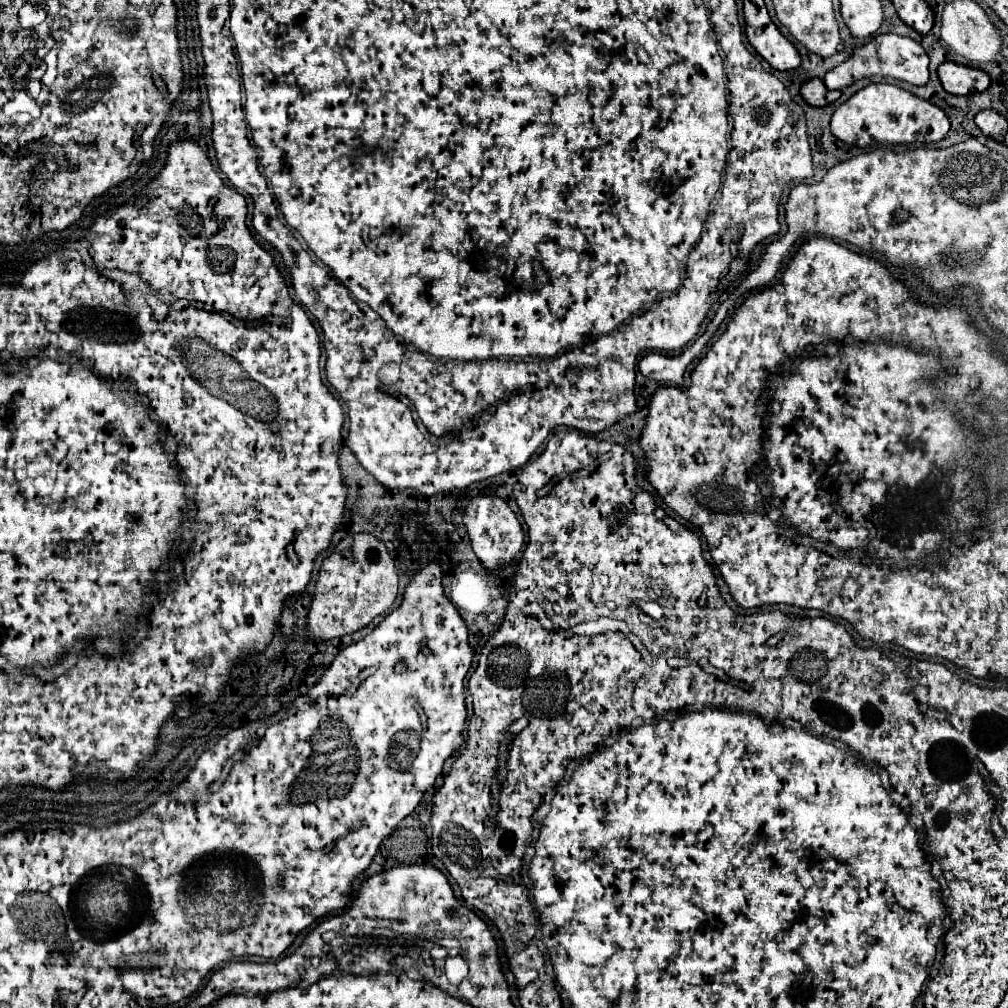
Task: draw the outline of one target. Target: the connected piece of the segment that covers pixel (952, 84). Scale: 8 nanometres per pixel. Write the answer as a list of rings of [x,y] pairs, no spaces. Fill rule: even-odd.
[[[943,62],[937,70],[943,88],[955,96],[969,96],[989,88],[989,76],[983,70],[975,70],[955,62]]]

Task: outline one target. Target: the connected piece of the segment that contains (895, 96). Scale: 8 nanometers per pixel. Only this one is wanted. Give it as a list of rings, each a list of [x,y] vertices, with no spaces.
[[[869,84],[843,102],[831,118],[831,134],[851,146],[867,148],[875,144],[929,144],[939,142],[949,132],[943,110],[893,84]]]

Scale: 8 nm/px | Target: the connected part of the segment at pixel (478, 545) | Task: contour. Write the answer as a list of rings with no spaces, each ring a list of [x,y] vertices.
[[[477,496],[469,502],[463,522],[467,526],[469,538],[471,538],[471,546],[473,552],[477,554],[481,566],[485,570],[499,570],[499,568],[507,568],[515,562],[515,554],[521,552],[523,542],[525,542],[525,534],[523,528],[517,520],[517,516],[513,514],[513,510],[497,496]]]

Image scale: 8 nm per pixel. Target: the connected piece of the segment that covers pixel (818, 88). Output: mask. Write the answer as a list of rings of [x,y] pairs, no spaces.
[[[811,78],[801,86],[801,96],[811,106],[827,106],[839,98],[839,90],[827,90],[823,80]]]

